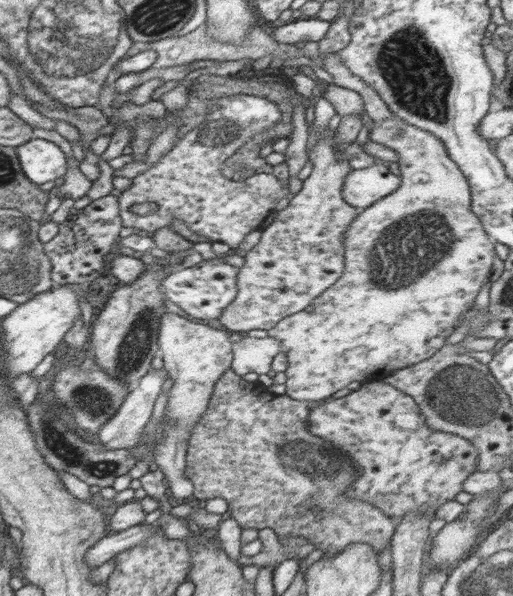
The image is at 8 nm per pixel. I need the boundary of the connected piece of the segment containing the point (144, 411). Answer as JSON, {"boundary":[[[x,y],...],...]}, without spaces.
{"boundary":[[[163,367],[158,372],[149,370],[143,379],[139,380],[133,386],[129,397],[123,401],[123,405],[118,411],[118,414],[105,422],[99,431],[99,441],[103,449],[111,451],[111,449],[127,448],[133,450],[140,445],[141,434],[146,424],[151,418],[153,408],[158,396],[161,393],[163,383],[168,379],[168,371]]]}

